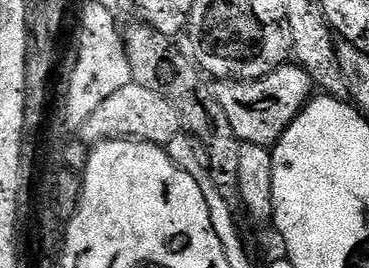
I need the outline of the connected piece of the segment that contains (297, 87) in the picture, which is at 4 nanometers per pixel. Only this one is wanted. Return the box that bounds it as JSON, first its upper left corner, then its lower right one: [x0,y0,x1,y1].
[212,62,315,149]

